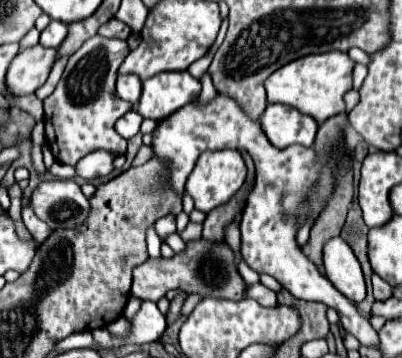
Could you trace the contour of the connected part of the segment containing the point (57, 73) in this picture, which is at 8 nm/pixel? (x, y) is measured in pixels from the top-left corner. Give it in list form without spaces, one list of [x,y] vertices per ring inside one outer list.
[[[59,56],[59,58],[55,60],[55,66],[53,66],[53,70],[51,70],[51,74],[49,74],[47,82],[45,82],[43,86],[39,86],[39,88],[37,88],[37,92],[35,92],[35,96],[37,96],[39,100],[45,100],[45,98],[55,90],[57,82],[59,82],[59,78],[61,78],[61,74],[63,74],[65,64],[67,64],[67,56]]]

